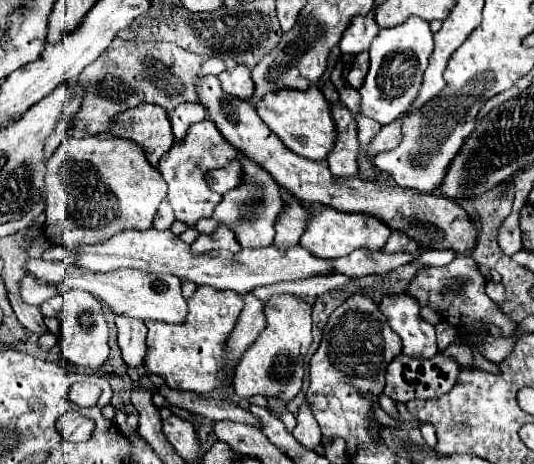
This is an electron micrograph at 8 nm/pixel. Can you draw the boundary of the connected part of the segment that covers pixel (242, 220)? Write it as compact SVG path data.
M241 159L241 163L245 169L243 183L237 189L223 195L223 201L215 207L213 215L209 219L201 219L197 223L197 231L213 231L219 223L223 223L237 233L241 247L251 247L251 249L253 247L269 247L273 243L273 237L275 237L273 223L283 209L281 187L273 181L273 177L265 169L255 165L253 161Z

